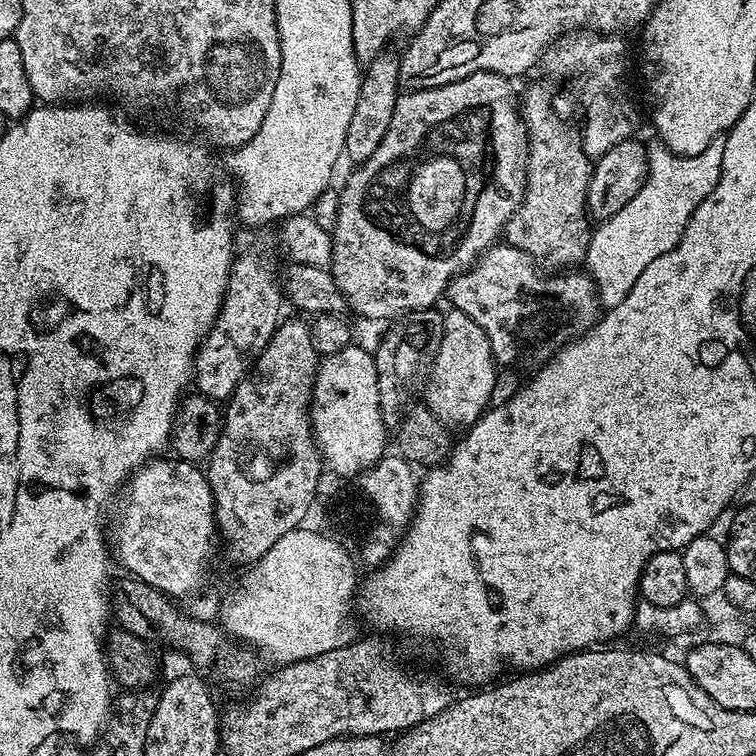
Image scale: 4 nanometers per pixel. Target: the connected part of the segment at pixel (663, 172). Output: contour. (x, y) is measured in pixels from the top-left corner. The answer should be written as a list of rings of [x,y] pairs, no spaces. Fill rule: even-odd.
[[[724,136],[714,138],[702,154],[679,156],[659,142],[649,143],[648,173],[642,190],[608,220],[595,225],[588,243],[586,271],[596,284],[596,294],[605,309],[618,306],[638,282],[642,270],[678,246],[694,210],[718,186],[722,174]]]

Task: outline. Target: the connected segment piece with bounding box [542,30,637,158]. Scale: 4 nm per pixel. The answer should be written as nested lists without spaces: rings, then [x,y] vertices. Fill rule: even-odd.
[[[577,30],[555,41],[542,57],[543,63],[548,63],[550,75],[572,80],[576,100],[584,111],[584,132],[579,133],[580,143],[589,158],[599,158],[610,150],[610,146],[618,146],[618,142],[637,135],[636,104],[628,89],[628,44],[616,39],[620,38]]]

